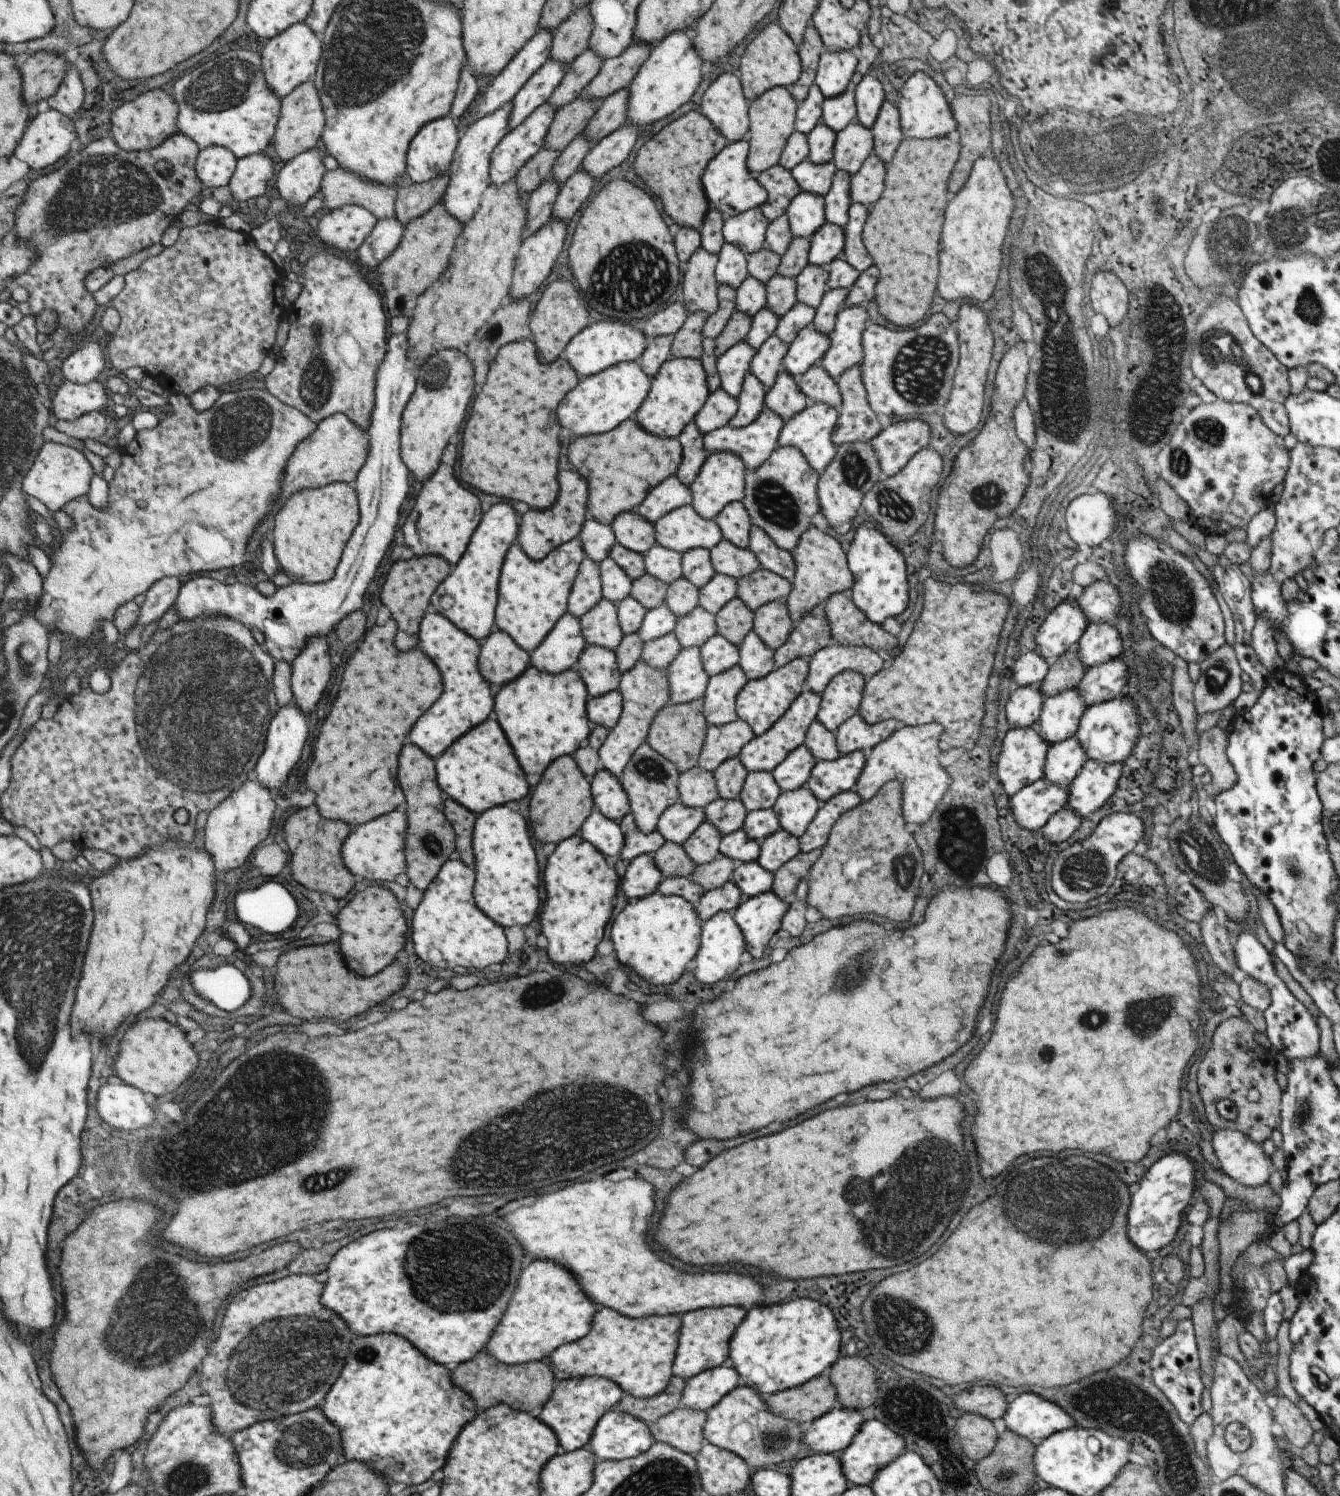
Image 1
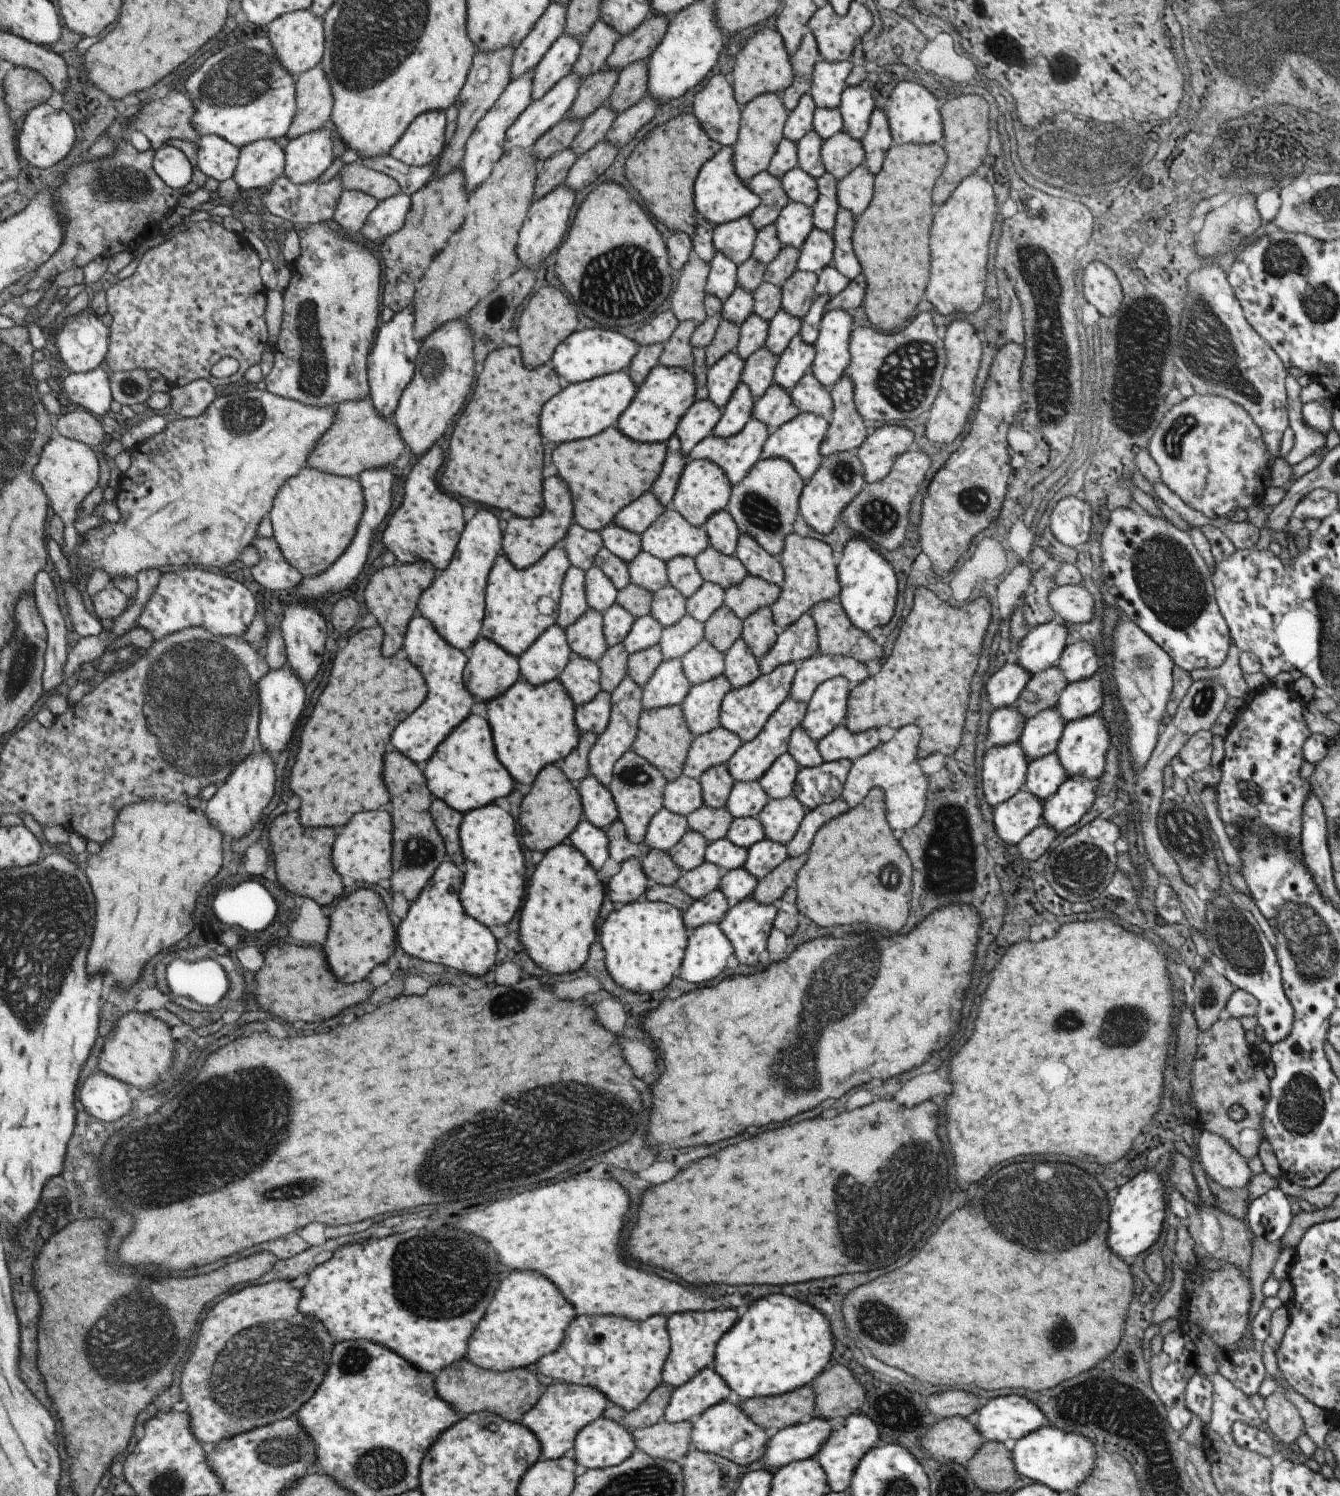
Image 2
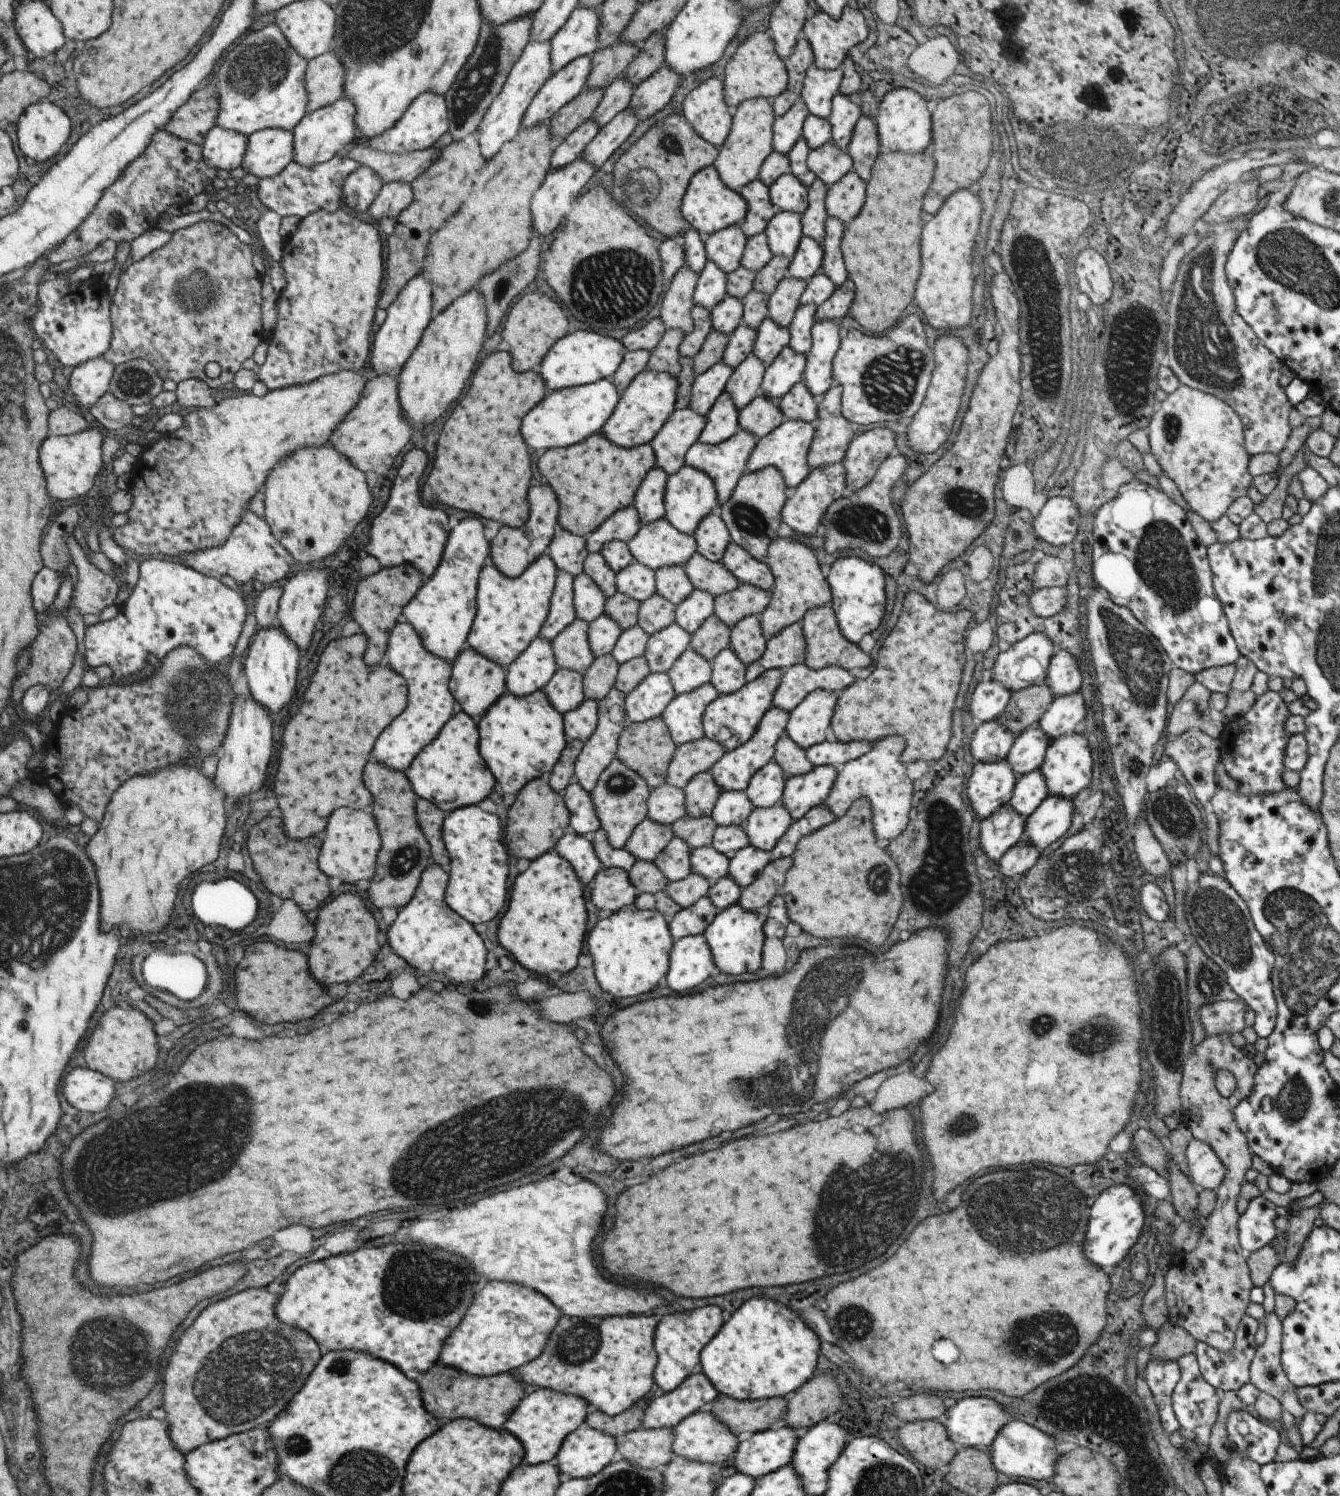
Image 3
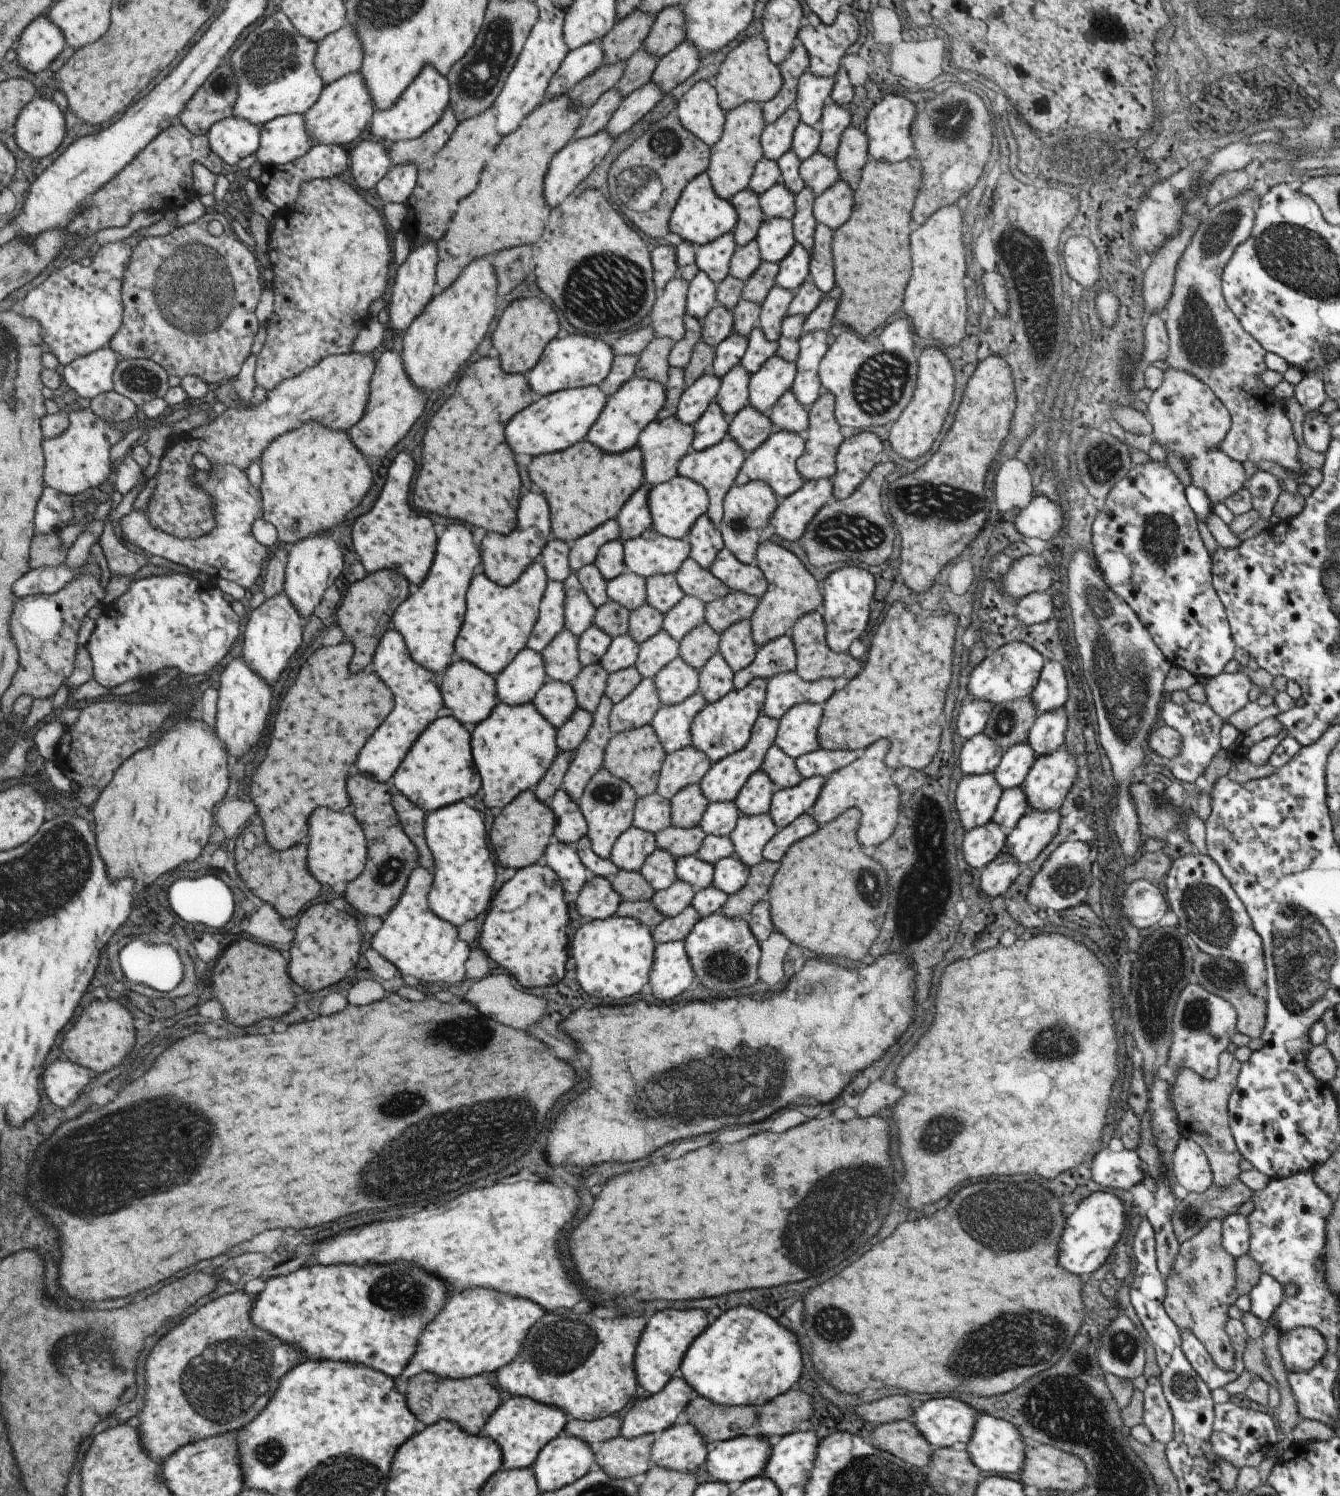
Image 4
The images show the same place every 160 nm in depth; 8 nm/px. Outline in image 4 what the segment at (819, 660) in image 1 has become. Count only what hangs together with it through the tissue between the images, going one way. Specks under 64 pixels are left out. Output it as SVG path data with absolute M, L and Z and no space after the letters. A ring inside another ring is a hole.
M795 670L779 673L766 681L761 713L778 720L792 706L806 702L822 705L833 691L835 691L833 679L806 681Z

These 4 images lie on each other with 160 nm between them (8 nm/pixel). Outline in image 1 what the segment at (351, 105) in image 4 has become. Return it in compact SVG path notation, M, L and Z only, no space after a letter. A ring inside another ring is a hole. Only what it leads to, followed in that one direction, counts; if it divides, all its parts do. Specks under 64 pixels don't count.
M314 148L284 165L277 175L275 188L290 206L301 210L320 189L323 170L325 167L321 166L321 158Z

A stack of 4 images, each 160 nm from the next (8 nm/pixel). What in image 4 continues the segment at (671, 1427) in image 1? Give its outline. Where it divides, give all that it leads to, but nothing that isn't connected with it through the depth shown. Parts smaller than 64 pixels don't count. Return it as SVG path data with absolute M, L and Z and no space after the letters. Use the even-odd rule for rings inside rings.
M645 1433L633 1438L617 1435L601 1443L594 1456L597 1468L610 1477L626 1479L643 1474L652 1466L650 1450L657 1434Z

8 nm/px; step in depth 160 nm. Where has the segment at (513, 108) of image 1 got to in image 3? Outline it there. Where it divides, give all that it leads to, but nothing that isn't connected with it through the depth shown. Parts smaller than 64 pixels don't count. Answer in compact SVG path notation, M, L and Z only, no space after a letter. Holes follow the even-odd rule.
M575 7L565 24L549 40L550 74L573 59L590 55L597 46L599 11L591 7Z

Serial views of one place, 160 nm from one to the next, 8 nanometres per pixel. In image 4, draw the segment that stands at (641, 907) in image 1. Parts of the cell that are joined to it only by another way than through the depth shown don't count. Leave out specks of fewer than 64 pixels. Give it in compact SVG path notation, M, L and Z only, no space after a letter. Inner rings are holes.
M615 914L593 919L578 928L568 945L568 956L574 962L578 985L595 998L623 1000L635 996L649 978L655 946L650 930L636 918Z

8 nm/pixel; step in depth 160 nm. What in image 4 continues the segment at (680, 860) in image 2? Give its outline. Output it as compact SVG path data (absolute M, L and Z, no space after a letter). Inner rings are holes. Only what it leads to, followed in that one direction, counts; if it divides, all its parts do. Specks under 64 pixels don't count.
M656 848L638 870L655 891L667 888L676 880L675 858L665 849Z

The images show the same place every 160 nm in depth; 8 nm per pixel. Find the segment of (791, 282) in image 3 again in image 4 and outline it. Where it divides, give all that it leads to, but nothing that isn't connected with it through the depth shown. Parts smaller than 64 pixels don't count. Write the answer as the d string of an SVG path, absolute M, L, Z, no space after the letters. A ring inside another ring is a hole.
M774 284L760 302L757 326L767 340L776 341L778 339L783 317L793 297L793 291Z

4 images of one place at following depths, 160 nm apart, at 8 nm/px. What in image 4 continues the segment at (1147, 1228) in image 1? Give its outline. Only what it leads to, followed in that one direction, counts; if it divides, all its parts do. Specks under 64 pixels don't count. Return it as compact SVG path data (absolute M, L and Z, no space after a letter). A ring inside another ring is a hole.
M1093 1192L1075 1208L1075 1212L1065 1222L1063 1234L1057 1244L1059 1264L1065 1270L1079 1276L1095 1272L1111 1254L1113 1246L1121 1236L1123 1226L1125 1226L1125 1214L1121 1200L1109 1192Z

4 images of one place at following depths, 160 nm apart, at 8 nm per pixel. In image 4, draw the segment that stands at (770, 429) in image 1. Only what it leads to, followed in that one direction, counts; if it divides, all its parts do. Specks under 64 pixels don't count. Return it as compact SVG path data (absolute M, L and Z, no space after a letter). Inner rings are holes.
M725 436L718 443L706 448L703 451L693 451L685 453L678 462L676 472L683 477L689 477L698 482L708 494L708 507L706 516L717 526L722 517L722 500L728 488L734 484L737 472L745 460L744 450L729 436Z

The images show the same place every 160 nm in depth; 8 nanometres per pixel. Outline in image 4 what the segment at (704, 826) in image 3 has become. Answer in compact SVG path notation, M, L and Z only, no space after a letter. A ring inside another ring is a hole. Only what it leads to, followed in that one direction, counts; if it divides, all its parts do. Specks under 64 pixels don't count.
M669 825L654 833L656 848L668 850L673 858L694 855L706 834L698 826L676 827Z

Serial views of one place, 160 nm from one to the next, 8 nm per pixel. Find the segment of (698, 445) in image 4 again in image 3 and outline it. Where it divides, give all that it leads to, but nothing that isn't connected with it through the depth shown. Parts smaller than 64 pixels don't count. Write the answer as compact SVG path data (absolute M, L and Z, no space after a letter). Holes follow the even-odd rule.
M724 390L705 415L706 423L697 441L713 444L733 436L739 427L738 412L731 397Z

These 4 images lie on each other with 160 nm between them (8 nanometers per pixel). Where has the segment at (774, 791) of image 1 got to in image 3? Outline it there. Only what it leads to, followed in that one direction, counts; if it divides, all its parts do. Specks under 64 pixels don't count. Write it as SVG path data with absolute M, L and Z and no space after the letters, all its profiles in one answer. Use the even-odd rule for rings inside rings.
M723 791L709 815L717 825L743 825L752 808L744 791Z

